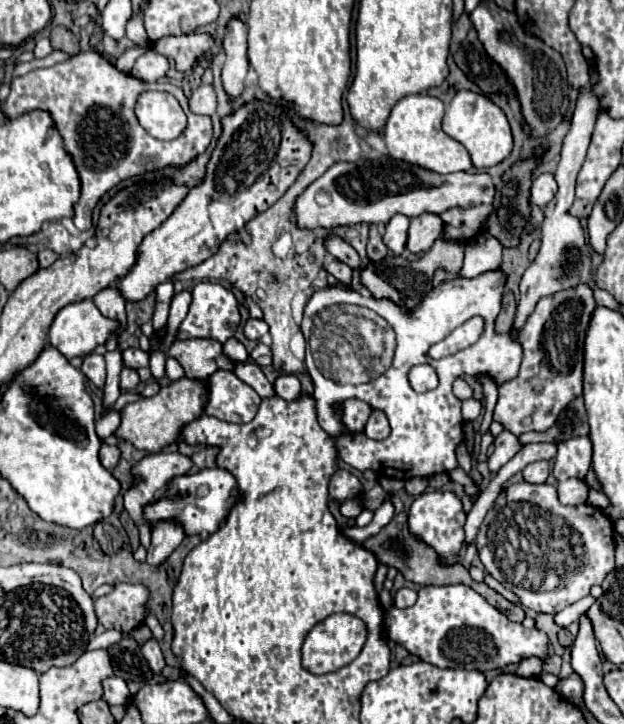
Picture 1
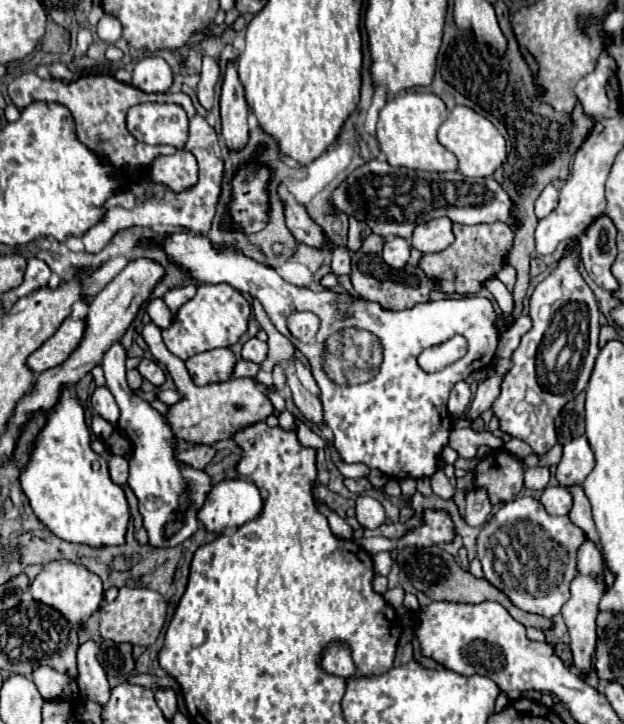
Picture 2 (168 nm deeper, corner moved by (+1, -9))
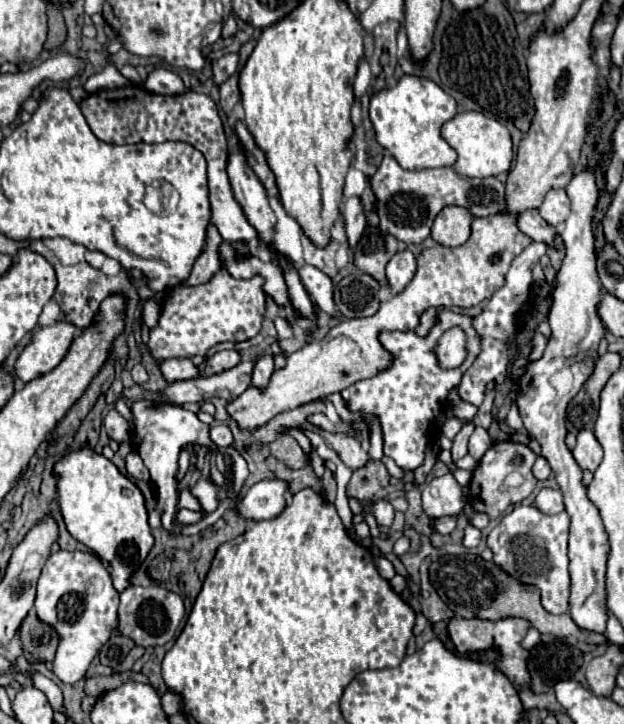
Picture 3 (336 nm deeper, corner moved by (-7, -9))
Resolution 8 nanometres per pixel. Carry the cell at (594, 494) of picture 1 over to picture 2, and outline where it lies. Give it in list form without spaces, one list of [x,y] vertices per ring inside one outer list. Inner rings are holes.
[[[577,437],[563,447],[563,457],[561,463],[557,465],[555,477],[559,485],[565,487],[583,485],[583,481],[593,471],[593,467],[595,467],[595,457],[587,437]]]

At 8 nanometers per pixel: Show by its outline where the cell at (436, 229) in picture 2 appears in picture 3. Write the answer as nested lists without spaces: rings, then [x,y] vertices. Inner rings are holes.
[[[457,205],[443,207],[433,223],[431,237],[447,247],[463,245],[471,235],[471,223],[473,215],[467,207],[457,207]]]

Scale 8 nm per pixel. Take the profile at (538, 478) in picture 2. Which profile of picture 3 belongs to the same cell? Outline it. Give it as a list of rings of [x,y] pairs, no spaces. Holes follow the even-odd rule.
[[[537,457],[537,461],[535,461],[535,465],[533,465],[533,475],[537,477],[537,479],[547,479],[549,475],[551,475],[551,467],[549,467],[549,463],[547,463],[547,459],[545,457]]]

